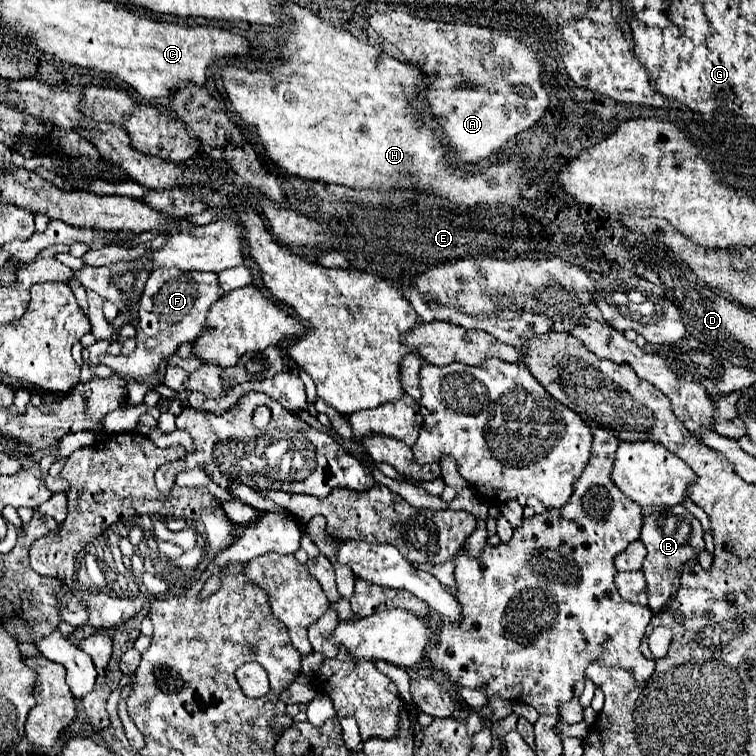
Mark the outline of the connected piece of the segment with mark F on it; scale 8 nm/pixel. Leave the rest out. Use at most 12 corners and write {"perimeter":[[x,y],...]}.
{"perimeter":[[152,271],[136,349],[102,355],[118,375],[146,377],[204,333],[224,291],[218,273]]}

